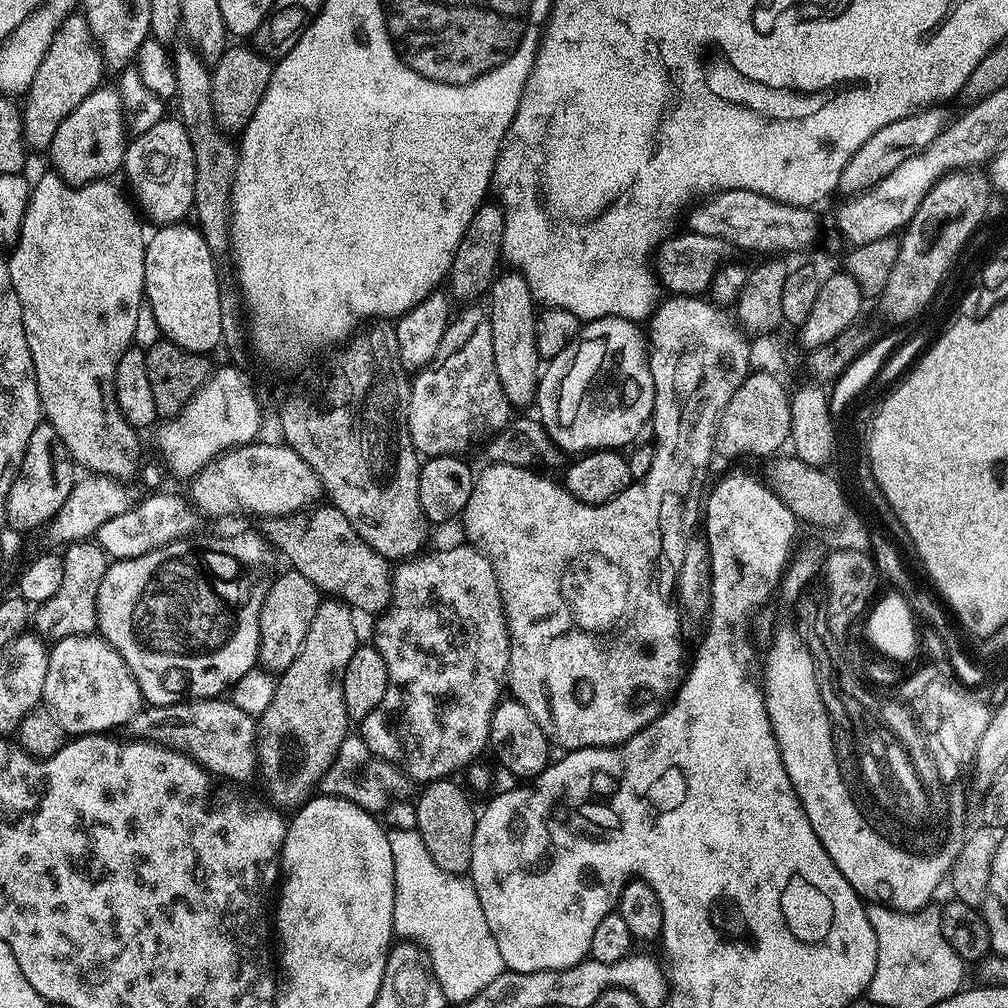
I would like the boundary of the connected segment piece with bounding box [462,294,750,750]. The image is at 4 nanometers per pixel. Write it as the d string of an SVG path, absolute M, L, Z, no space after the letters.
M675 294L661 299L656 305L646 324L646 339L650 345L648 365L654 378L654 406L650 421L650 432L654 437L656 453L654 462L648 473L642 479L633 482L622 494L618 494L605 504L584 504L578 498L571 496L563 483L551 480L548 476L539 476L531 472L528 466L510 466L509 464L489 463L488 468L475 473L472 482L472 493L466 502L462 513L464 532L467 543L473 548L479 548L490 562L494 572L504 618L508 627L508 642L510 644L510 662L506 677L506 688L511 699L522 702L534 714L534 722L542 726L549 741L556 744L560 750L575 750L577 748L611 748L613 744L626 742L638 730L642 730L654 718L668 707L686 675L686 660L684 664L684 636L680 633L680 616L682 609L676 597L676 575L680 572L680 563L684 557L684 511L700 496L700 483L708 476L708 463L714 457L714 437L716 424L720 421L720 412L730 402L737 388L744 385L744 380L750 375L748 366L749 341L738 327L737 321L723 308L700 296L677 296Z

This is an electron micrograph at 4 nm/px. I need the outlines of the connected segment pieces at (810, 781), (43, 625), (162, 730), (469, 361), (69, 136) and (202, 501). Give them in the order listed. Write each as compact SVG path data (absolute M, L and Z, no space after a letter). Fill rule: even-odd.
M773 631L770 638L772 645L764 656L764 680L762 676L764 705L768 711L770 726L774 730L776 745L782 754L782 762L786 766L786 774L802 802L806 818L810 818L810 826L814 826L814 834L818 834L818 842L822 842L834 866L838 866L846 882L850 882L853 890L865 901L882 904L896 912L916 912L933 899L936 887L945 883L952 859L947 856L932 860L912 860L912 856L904 856L904 852L888 848L884 840L876 840L876 836L872 836L872 832L864 828L864 820L856 816L856 808L852 808L852 800L848 800L848 792L844 792L844 784L840 784L840 776L836 776L836 764L832 764L832 744L828 740L830 718L826 718L826 710L822 710L820 705L820 696L816 696L816 680L812 680L810 653L800 648L800 640L796 640L792 632Z
M92 538L77 540L76 543L67 545L62 555L62 582L58 585L57 592L34 608L34 632L45 642L55 642L67 636L87 636L97 631L98 586L102 586L102 578L108 569L110 557L104 547Z
M209 698L207 700L190 700L178 704L154 704L151 706L141 707L138 714L134 714L134 718L130 718L130 722L126 726L126 732L129 737L137 740L147 740L153 744L161 744L163 748L173 748L176 752L186 754L191 760L196 760L203 766L205 772L211 774L213 777L226 776L230 780L248 780L257 773L256 763L256 725L257 721L245 710L240 710L238 706L232 704L231 699L228 698Z
M468 306L460 317L453 319L448 325L446 334L442 338L442 346L438 346L438 354L434 354L434 358L428 365L415 373L411 377L412 393L408 399L408 429L410 430L410 438L412 445L416 447L417 453L421 457L427 458L429 456L450 456L453 454L463 453L463 448L468 448L471 444L483 445L485 441L496 435L497 432L502 431L508 423L510 423L510 405L506 394L502 390L502 382L498 382L498 370L494 366L494 342L490 338L490 322L488 321L488 312L485 309L476 308L480 306Z
M112 86L95 88L58 126L54 142L46 150L52 159L51 171L73 186L107 180L121 171L126 147L126 125L120 93ZM125 136L125 138L124 138Z
M283 442L260 443L241 444L230 448L210 461L197 476L191 477L190 500L201 513L209 512L216 516L219 512L230 511L233 504L236 508L245 508L258 516L286 518L293 512L315 505L321 499L319 478L294 449Z

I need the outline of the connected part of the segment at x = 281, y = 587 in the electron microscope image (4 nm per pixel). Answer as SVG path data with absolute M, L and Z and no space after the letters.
M295 570L287 571L273 579L270 590L263 595L262 610L258 614L258 664L269 674L286 671L290 662L298 658L298 650L306 642L306 630L310 630L310 622L314 622L314 614L322 603L322 593L310 578Z

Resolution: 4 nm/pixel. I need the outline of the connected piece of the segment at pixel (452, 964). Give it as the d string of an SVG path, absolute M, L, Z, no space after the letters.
M416 829L388 832L390 852L394 856L395 896L393 933L403 941L417 944L424 949L433 973L435 974L442 992L449 1003L463 1004L474 998L485 989L490 982L505 971L502 954L494 940L490 926L486 925L486 916L482 911L482 904L478 901L478 894L474 890L471 877L466 874L453 873L442 870L422 841L420 832Z

